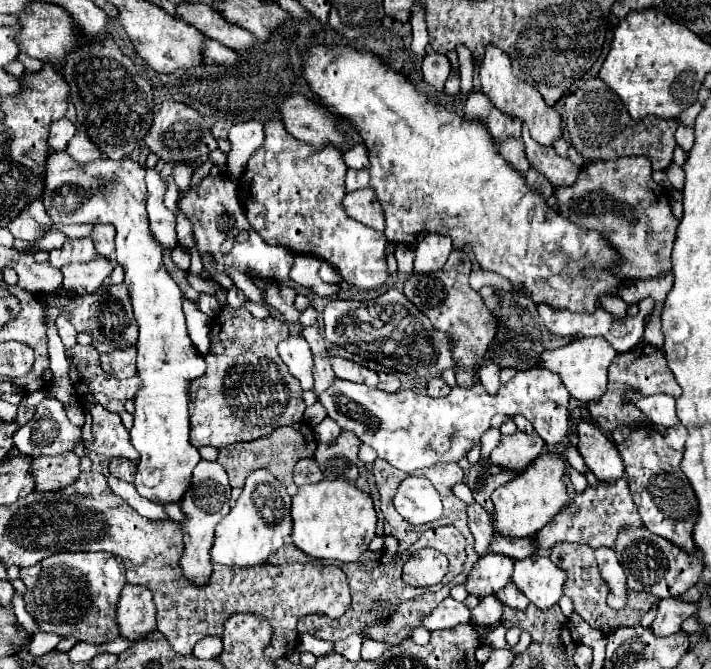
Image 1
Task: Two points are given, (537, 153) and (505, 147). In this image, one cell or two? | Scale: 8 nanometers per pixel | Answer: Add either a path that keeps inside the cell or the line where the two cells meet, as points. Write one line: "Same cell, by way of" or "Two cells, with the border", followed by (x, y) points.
Two cells, with the border (521, 137), (522, 140), (525, 142), (525, 153), (527, 159), (529, 160), (529, 163), (531, 164), (531, 167)

